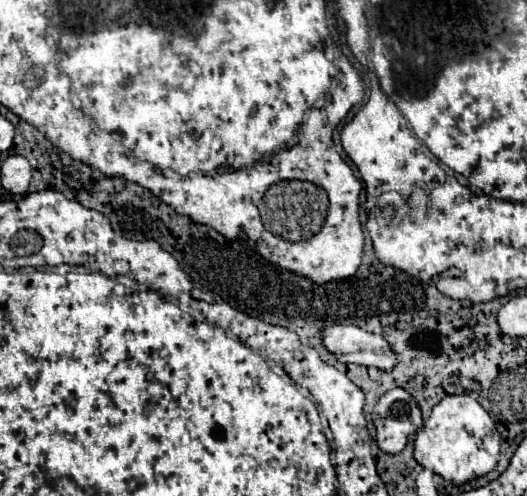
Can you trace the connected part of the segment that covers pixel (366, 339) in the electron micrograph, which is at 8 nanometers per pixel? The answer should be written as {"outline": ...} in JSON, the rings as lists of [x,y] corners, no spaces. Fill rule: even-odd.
{"outline":[[[328,325],[322,327],[324,347],[340,361],[376,369],[392,369],[396,355],[380,335],[368,333],[356,325]]]}

